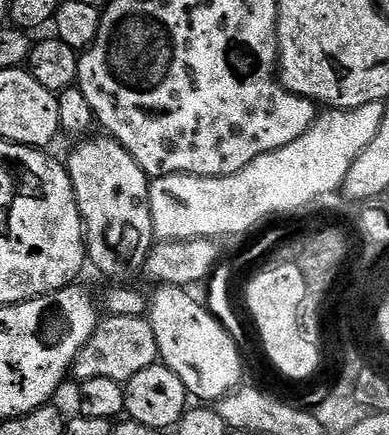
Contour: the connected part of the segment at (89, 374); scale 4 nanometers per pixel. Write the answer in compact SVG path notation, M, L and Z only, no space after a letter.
M109 316L98 325L91 340L73 359L71 374L72 377L81 378L80 380L95 378L128 380L136 376L140 370L145 370L154 365L158 358L157 340L153 335L151 326L144 317Z

